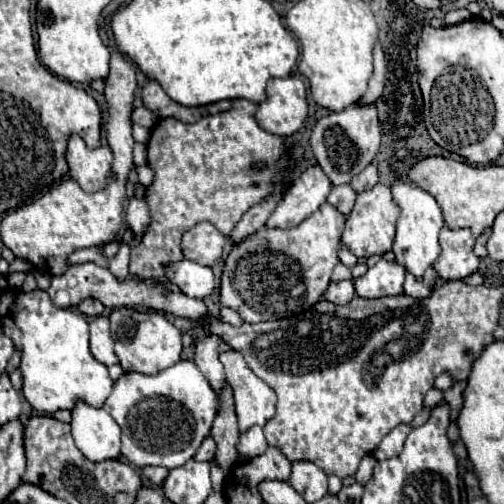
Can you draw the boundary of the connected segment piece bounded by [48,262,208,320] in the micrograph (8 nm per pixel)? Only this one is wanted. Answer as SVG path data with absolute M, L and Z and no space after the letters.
M86 262L86 264L78 264L78 266L70 266L64 274L54 276L50 290L48 290L52 304L58 308L68 308L68 306L76 306L80 300L84 298L96 298L100 300L106 308L124 308L124 306L146 306L146 308L154 308L154 310L170 310L170 314L174 316L182 316L182 318L204 318L208 308L202 300L194 300L194 308L192 312L172 312L172 310L180 310L184 308L186 298L180 296L180 292L162 286L162 284L150 284L150 282L142 282L142 280L126 280L126 282L118 282L106 268L94 264L94 262Z

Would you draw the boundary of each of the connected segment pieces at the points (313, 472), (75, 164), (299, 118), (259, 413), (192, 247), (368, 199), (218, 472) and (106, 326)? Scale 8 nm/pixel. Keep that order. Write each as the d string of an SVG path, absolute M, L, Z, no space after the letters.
M308 460L292 464L292 476L288 482L306 502L316 502L328 494L326 474Z
M72 134L68 138L66 162L70 168L68 172L70 178L78 180L78 184L86 192L96 192L96 190L102 190L108 182L112 152L106 144L90 150L80 136Z
M298 76L272 78L268 82L268 98L258 104L258 124L276 136L292 136L308 116L306 84Z
M222 352L220 362L224 364L226 382L234 390L240 432L246 432L254 424L264 426L276 414L274 390L250 370L240 352Z
M206 222L196 224L182 238L184 258L208 267L212 267L222 258L224 246L226 238L218 234L218 230L212 224Z
M376 184L374 188L360 192L354 204L354 210L350 212L346 220L346 228L342 234L342 244L358 258L368 258L372 254L386 254L392 248L394 240L394 228L396 220L400 216L400 206L394 202L392 192L384 184Z
M213 460L211 466L211 480L213 490L215 490L216 492L223 492L225 477L226 473L220 467L218 467Z
M106 316L90 318L90 352L104 366L118 364L114 354L114 340L110 336L110 320Z

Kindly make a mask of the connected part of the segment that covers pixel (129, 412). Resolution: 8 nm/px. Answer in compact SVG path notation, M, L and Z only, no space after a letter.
M188 360L174 364L174 368L158 376L124 372L104 402L104 410L122 428L122 456L138 468L164 466L168 470L194 458L202 440L210 434L218 406L214 388L196 364Z

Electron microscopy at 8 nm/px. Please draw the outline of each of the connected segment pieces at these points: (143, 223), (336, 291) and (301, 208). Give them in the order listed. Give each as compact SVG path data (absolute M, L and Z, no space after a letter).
M130 198L128 206L124 210L124 218L126 218L126 224L140 238L144 234L144 230L148 228L148 224L150 224L150 214L148 214L146 202L142 198Z
M342 280L342 282L332 282L324 292L324 298L334 304L348 304L354 298L354 294L356 290L352 280Z
M314 166L304 170L302 176L292 182L292 188L284 196L284 200L270 214L266 228L284 230L290 226L298 226L302 220L306 220L326 202L326 196L330 190L332 190L332 184L322 172L322 168Z

